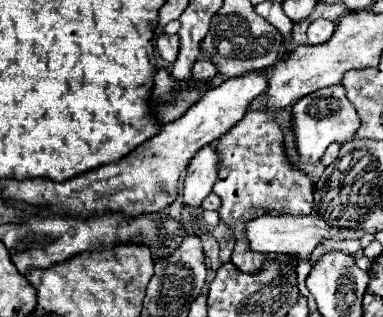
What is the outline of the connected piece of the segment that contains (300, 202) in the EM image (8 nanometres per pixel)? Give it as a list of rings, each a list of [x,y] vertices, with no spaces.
[[[251,110],[217,144],[217,150],[223,160],[219,178],[213,186],[213,192],[221,198],[221,208],[217,210],[217,214],[221,222],[225,222],[231,228],[237,240],[231,262],[247,274],[259,272],[265,262],[277,262],[291,268],[297,268],[297,264],[301,262],[299,256],[291,256],[291,254],[251,252],[245,236],[245,224],[249,220],[263,214],[309,216],[313,210],[313,178],[301,172],[299,168],[295,168],[287,160],[285,146],[283,146],[283,130],[277,128],[275,124],[277,124],[277,118],[273,114],[267,114],[267,110]]]

